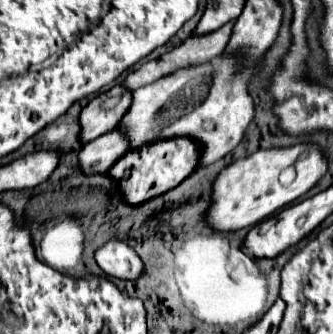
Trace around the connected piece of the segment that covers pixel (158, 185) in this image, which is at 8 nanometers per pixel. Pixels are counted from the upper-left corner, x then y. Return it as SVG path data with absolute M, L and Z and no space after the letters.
M185 137L181 139L167 139L167 141L157 141L149 143L139 151L129 151L125 157L117 159L115 165L109 169L109 175L119 181L119 189L123 195L123 201L127 205L141 205L157 195L167 193L169 189L177 187L185 177L189 177L199 163L201 149L195 141L189 141Z

